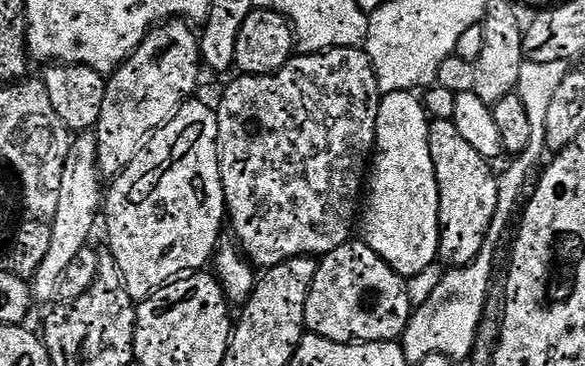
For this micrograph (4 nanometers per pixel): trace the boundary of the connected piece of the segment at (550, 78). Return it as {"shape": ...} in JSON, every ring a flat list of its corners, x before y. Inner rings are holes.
{"shape":[[526,60,520,67,519,81,517,82,516,94,521,99,525,112,529,118,530,130,529,143,503,173,497,175,497,188,499,189,499,201,495,209,493,224,489,227,488,238,490,240,497,239,505,231,505,226,509,223,509,218,518,210,520,201,522,200,523,187,532,171,537,165,538,167,544,160,543,155,547,153,546,145,546,125,548,116,548,107,551,105,552,98,555,97,555,92,559,85,562,84,569,72,567,61,563,62,531,62],[543,157,543,158,542,158],[517,207,517,208,516,208]]}

